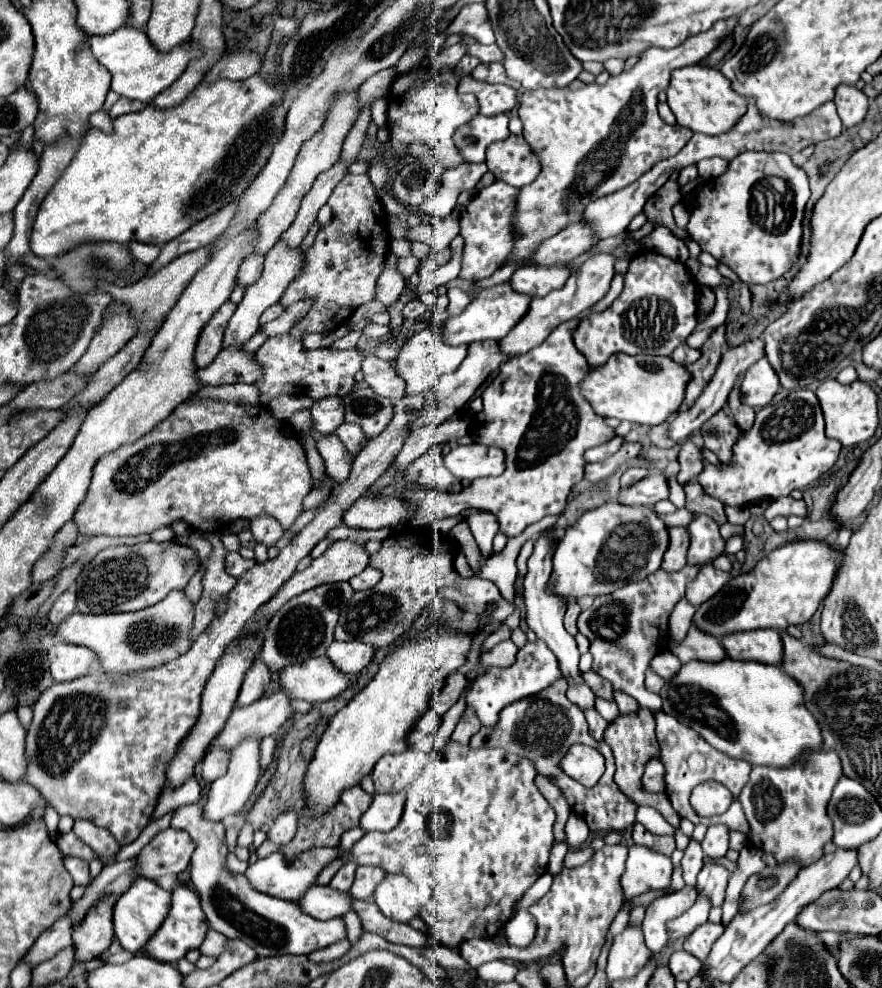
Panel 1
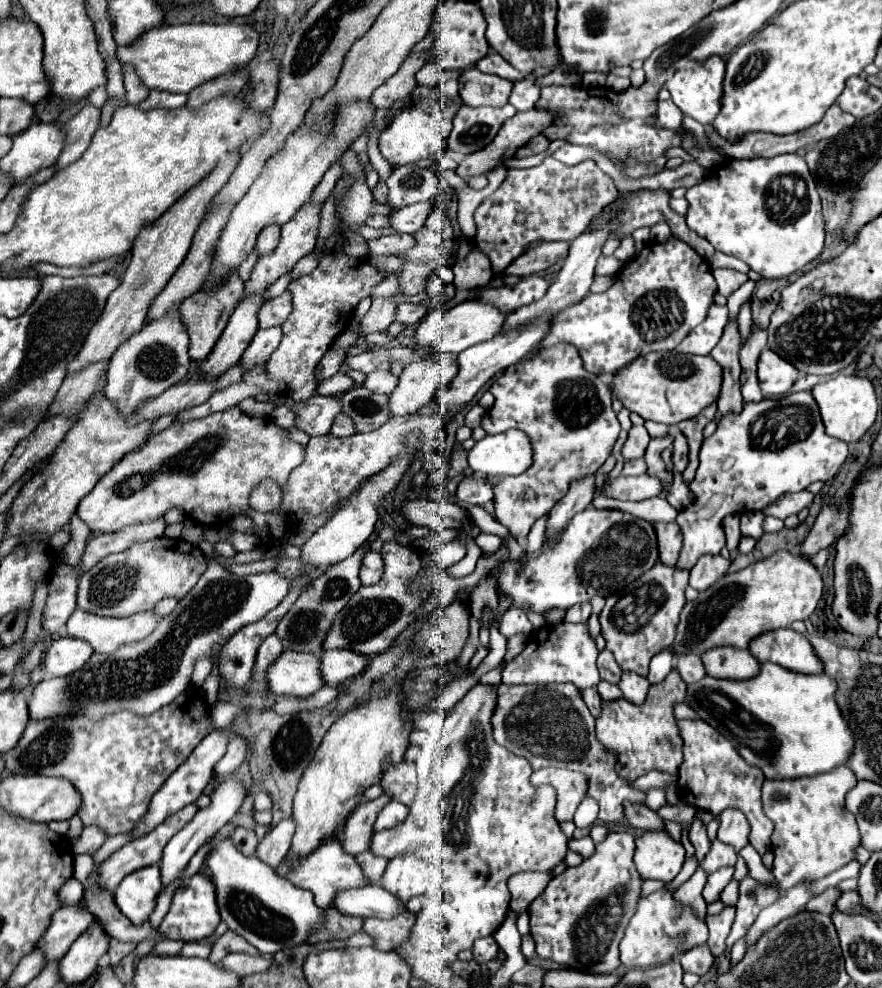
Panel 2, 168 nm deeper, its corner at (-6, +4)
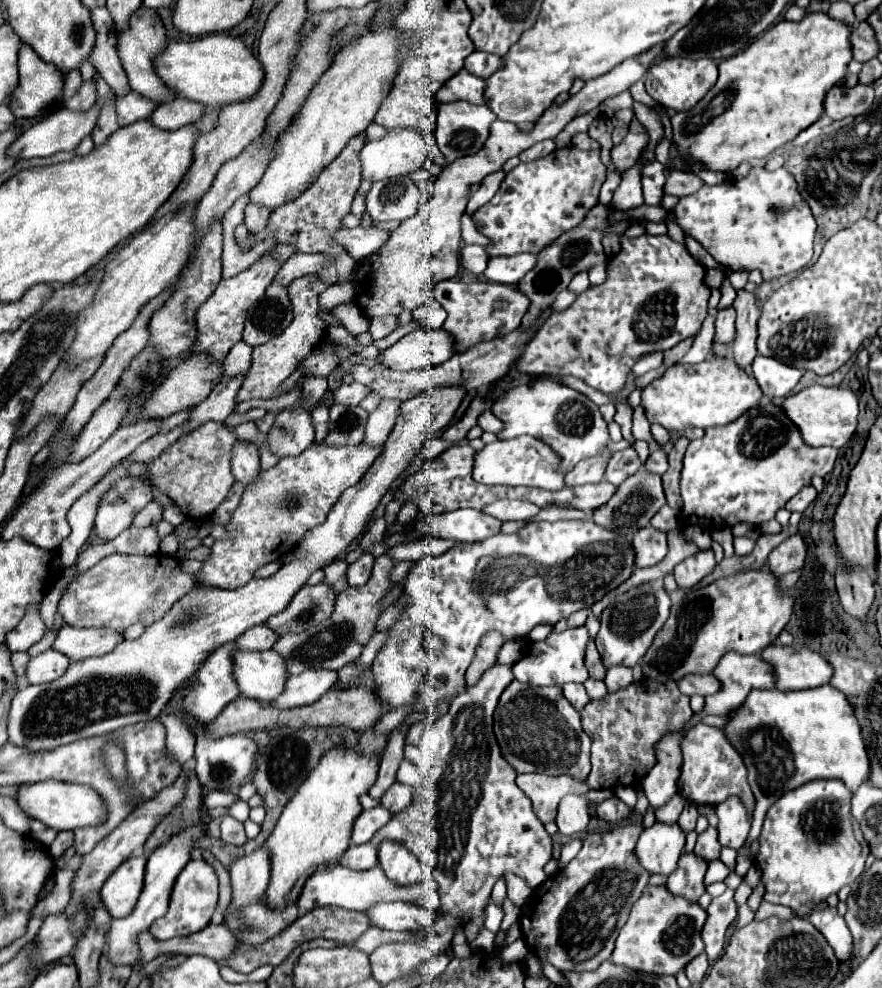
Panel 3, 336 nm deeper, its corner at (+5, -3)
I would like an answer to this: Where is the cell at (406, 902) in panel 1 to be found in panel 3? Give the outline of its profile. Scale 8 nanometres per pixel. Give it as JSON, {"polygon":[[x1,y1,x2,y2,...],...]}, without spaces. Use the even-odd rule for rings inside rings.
{"polygon":[[396,841,380,843,378,861,384,867,388,879,392,879,398,885,412,885,424,879,420,861,416,859,416,855,412,855,412,851,404,847,404,843]]}

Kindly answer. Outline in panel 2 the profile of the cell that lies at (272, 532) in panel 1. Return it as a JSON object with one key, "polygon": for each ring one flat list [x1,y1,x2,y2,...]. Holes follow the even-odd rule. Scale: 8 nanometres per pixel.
{"polygon":[[265,480,261,482,253,494,251,494,251,500,249,500,249,506,255,510,255,512,261,512,261,514,269,514,269,512,275,512,279,510,279,504,283,500,283,492,279,490,279,486,271,480]]}

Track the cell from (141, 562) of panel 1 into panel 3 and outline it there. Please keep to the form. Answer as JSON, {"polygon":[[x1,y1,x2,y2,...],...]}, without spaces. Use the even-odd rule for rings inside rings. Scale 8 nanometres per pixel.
{"polygon":[[108,555,98,565,84,571,84,575,72,579,58,603,58,613,62,621,72,627,106,627,112,631,124,631,138,621,144,627,150,627,192,587,192,575,182,573,178,559,170,555]]}

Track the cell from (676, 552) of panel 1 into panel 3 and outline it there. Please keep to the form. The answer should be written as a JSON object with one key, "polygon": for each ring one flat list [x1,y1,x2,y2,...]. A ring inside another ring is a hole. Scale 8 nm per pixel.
{"polygon":[[648,525,634,535,632,549,636,551,636,567,652,567,662,561,668,551,666,533]]}

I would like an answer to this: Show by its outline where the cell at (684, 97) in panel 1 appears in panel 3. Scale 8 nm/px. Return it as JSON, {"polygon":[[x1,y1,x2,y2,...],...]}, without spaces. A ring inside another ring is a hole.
{"polygon":[[672,57,672,59,662,59,662,61,652,63,652,67,646,73,644,83,646,83,648,95,652,95,656,101,664,103,666,107,674,111,688,111,708,93,708,89,716,83,716,79,718,79,718,71,712,59]]}

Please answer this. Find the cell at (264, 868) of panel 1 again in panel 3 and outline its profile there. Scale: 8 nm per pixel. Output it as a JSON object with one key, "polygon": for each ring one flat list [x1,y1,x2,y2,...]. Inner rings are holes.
{"polygon":[[336,865,332,869,320,869,316,871,304,885,304,891,300,895,298,907,300,911,312,911,316,907,344,907,344,909,354,909,354,911,366,911,368,907,374,907,376,903,388,903,388,901,404,901,404,903,416,903,424,899,428,893,438,891,438,883,424,881,416,883,416,887,396,887,390,879,386,879,384,869,380,865,366,869,366,871,352,871,342,865]]}

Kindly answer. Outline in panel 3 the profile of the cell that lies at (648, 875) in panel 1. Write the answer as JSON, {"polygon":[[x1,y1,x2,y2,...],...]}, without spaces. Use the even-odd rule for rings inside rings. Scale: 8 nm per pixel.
{"polygon":[[660,823,644,829,638,839,636,855,644,869,650,873,670,875,676,869,676,861,684,849,686,835,678,823]]}

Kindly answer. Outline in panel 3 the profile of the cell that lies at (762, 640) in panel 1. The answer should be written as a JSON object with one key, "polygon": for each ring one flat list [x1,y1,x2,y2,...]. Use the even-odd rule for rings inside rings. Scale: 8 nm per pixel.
{"polygon":[[802,645,766,647,762,659,768,659,776,671,776,687,780,691,800,691,822,687,832,679,832,665,816,651]]}

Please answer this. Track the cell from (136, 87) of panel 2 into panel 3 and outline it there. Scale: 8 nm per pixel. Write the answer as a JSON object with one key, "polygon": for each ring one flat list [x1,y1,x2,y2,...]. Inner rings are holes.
{"polygon":[[96,7,92,9,92,19,94,19,94,29,96,29,96,43,90,51,88,61,96,67,100,77,112,87,112,91,122,97,130,91,128,77,124,69,120,67,120,59,116,55,116,43,118,35,112,23,112,17,106,7]]}

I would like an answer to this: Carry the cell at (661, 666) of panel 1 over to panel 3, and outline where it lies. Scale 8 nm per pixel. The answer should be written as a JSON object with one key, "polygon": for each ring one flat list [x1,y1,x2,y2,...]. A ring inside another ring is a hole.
{"polygon":[[686,675,678,681,678,687,684,695,714,695,720,691,720,681,714,675]]}

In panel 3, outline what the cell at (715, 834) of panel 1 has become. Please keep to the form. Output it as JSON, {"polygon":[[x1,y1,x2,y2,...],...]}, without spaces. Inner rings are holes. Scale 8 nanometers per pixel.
{"polygon":[[728,797,724,803,716,805,716,815,720,819,718,823,720,843,732,849,740,849,748,839,750,821,752,821,744,803,740,803,740,799,736,797]]}

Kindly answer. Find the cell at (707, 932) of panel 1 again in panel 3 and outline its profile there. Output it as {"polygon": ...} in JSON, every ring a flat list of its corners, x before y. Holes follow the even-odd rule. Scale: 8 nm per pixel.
{"polygon":[[726,889,726,893,722,893,720,897,712,899,708,911,708,919,706,925,702,929,702,939,706,943,706,955,710,961,718,959,722,949,724,949,724,939,726,939,726,929,728,925,734,921,736,917,736,903,732,899,734,891]]}

